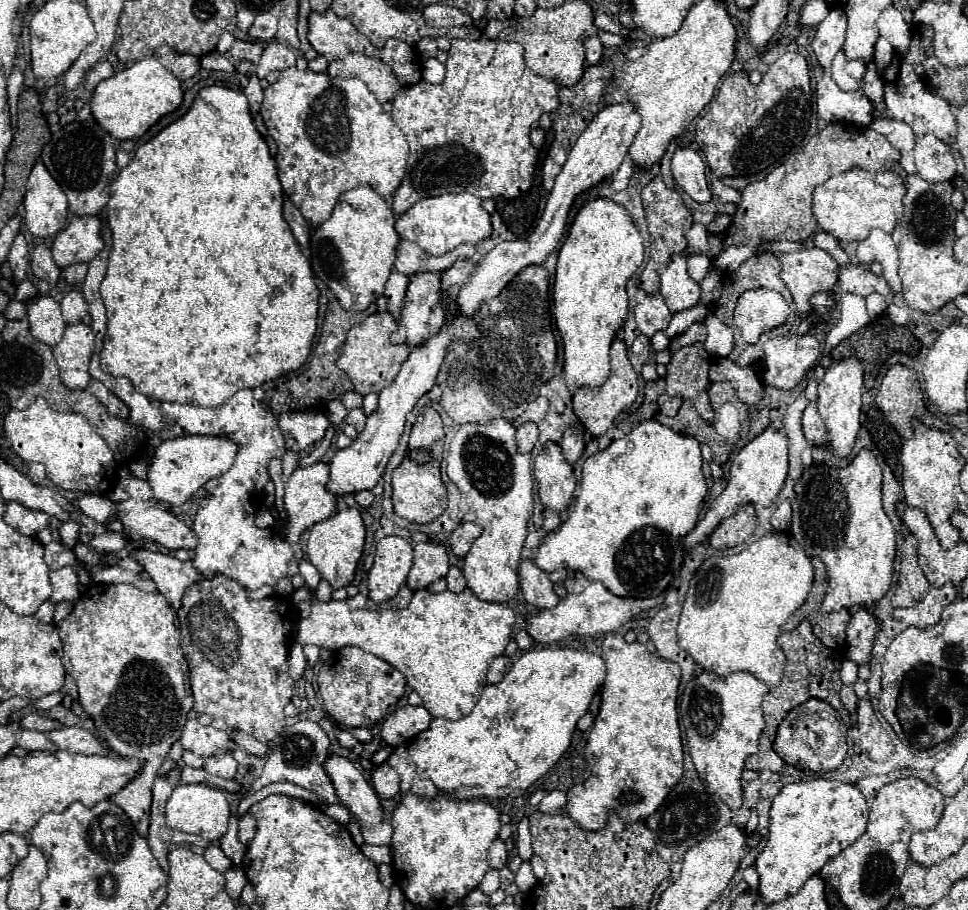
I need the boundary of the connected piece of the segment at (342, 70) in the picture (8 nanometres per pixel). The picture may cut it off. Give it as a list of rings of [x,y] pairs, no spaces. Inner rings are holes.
[[[348,53],[342,59],[330,61],[328,73],[332,77],[360,77],[376,93],[378,101],[388,101],[398,93],[398,89],[402,89],[402,83],[388,63],[362,53]]]

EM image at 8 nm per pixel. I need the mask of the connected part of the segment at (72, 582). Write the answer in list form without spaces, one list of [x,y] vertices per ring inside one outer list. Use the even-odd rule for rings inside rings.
[[[62,567],[50,573],[52,583],[52,595],[50,601],[74,601],[78,597],[78,573],[74,567]]]

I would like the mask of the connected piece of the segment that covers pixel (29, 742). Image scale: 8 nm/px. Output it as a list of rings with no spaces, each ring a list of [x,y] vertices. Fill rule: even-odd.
[[[22,731],[18,737],[18,743],[26,747],[28,751],[58,751],[58,747],[52,743],[52,739],[46,733],[32,733],[32,731]]]

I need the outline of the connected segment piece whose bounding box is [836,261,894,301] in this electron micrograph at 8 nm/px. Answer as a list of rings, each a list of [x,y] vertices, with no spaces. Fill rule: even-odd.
[[[846,263],[838,269],[838,277],[836,277],[836,285],[840,291],[850,291],[850,293],[858,293],[858,295],[870,295],[874,291],[886,295],[890,301],[894,301],[894,297],[890,295],[890,287],[886,285],[882,275],[872,273],[868,267],[860,265],[860,263]]]

